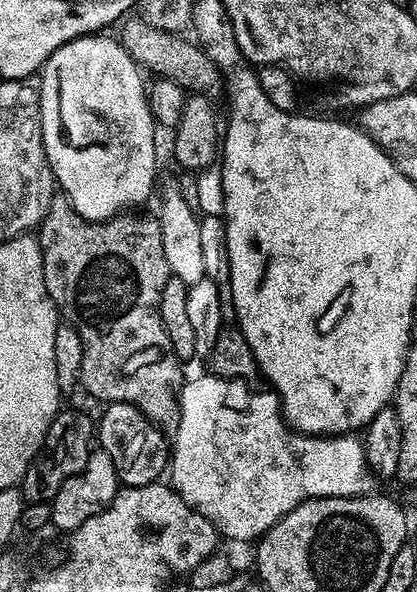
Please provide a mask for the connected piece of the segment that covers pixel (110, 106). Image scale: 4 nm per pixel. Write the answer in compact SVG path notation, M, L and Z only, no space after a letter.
M91 34L81 36L78 40L68 42L60 46L48 57L46 63L40 69L42 84L38 88L40 98L40 114L42 115L42 137L44 138L44 150L46 161L50 167L50 173L54 176L61 195L69 200L70 205L80 214L80 218L95 222L105 222L113 216L123 215L127 210L134 210L137 204L142 204L150 196L154 188L154 131L156 125L154 115L150 113L150 104L146 101L147 85L142 85L143 69L138 67L137 62L123 50L117 39L109 40L106 34Z

